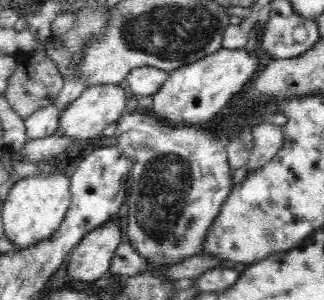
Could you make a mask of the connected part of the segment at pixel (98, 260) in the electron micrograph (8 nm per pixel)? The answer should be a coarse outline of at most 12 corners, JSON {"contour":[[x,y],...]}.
{"contour":[[115,217],[87,232],[69,254],[69,276],[110,272],[121,244]]}

